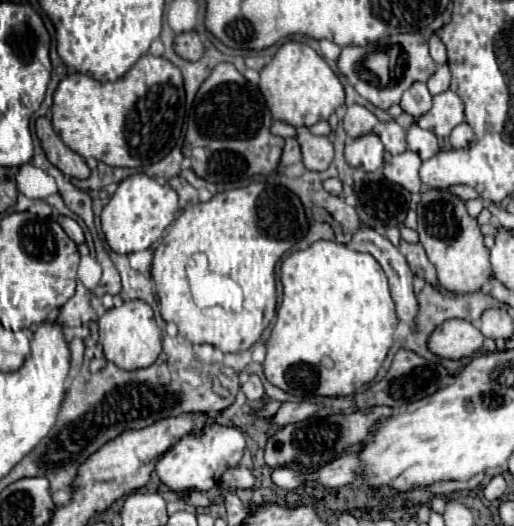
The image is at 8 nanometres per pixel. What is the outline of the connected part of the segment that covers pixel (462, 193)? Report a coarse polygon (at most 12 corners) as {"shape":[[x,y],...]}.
{"shape":[[454,185],[448,192],[464,201],[479,198],[473,188]]}

